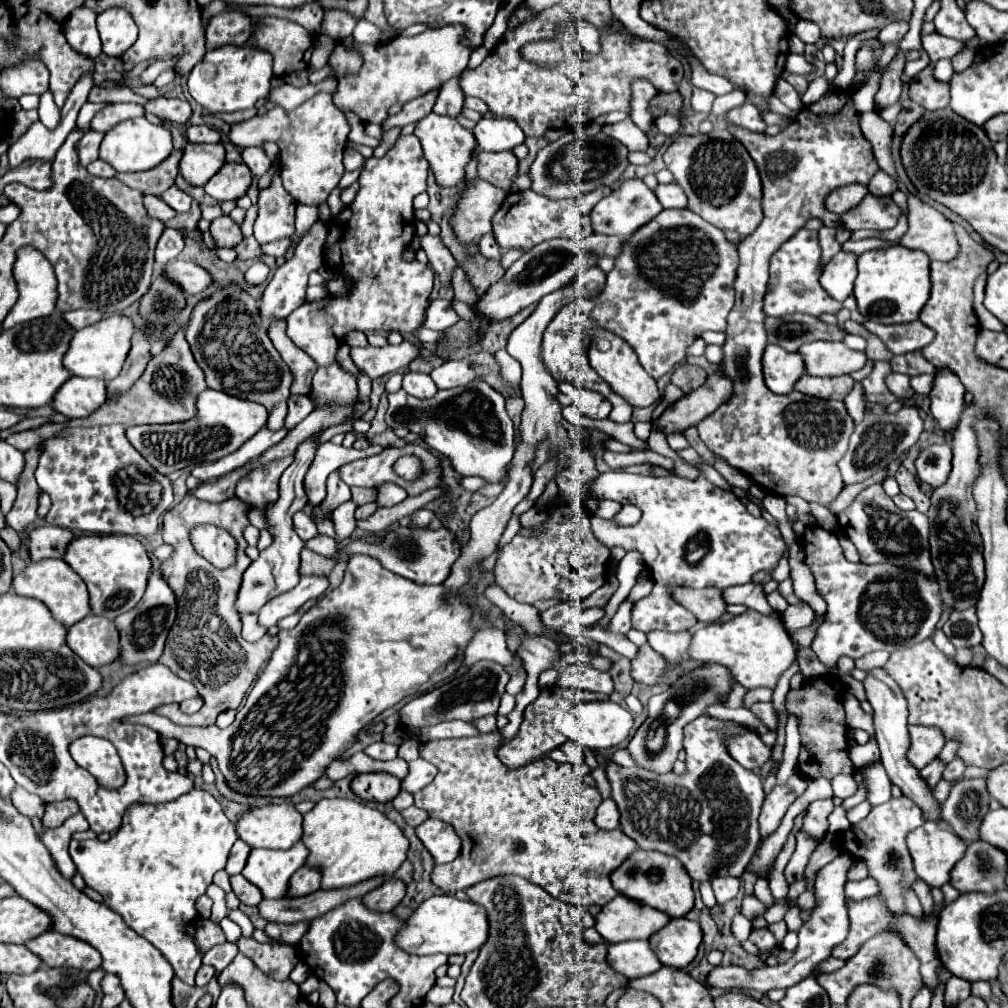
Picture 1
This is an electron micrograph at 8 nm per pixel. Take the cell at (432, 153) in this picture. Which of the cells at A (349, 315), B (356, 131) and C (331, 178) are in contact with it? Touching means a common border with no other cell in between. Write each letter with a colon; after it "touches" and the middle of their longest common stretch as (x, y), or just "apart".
A: touches (422, 150)
B: apart
C: apart

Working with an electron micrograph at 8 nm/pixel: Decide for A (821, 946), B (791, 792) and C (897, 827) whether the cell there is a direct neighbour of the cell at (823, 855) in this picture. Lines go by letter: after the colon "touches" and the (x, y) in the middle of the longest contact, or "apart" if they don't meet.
A: touches (821, 868)
B: apart
C: touches (838, 844)

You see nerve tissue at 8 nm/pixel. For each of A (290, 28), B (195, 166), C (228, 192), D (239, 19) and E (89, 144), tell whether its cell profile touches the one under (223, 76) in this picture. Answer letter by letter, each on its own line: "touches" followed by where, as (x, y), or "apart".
A: touches (271, 56)
B: apart
C: apart
D: touches (227, 44)
E: apart

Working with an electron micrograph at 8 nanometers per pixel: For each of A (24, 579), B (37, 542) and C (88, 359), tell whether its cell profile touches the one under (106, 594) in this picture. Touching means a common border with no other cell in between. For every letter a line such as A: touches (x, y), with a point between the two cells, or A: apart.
A: touches (83, 582)
B: touches (67, 545)
C: apart

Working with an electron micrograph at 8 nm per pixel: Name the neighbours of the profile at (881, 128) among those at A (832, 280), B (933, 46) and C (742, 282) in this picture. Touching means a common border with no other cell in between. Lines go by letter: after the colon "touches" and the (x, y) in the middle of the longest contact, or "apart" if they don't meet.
A: apart
B: apart
C: touches (867, 141)

